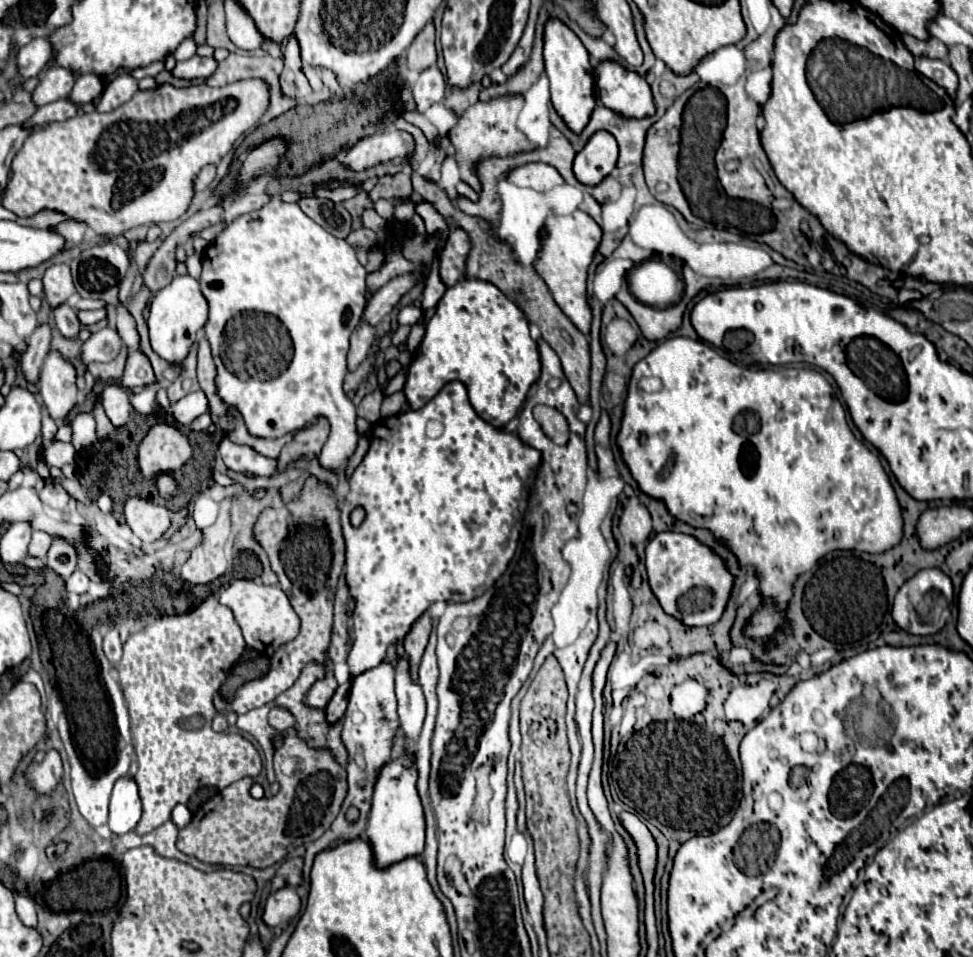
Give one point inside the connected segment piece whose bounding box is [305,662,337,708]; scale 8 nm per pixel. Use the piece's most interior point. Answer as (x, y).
(320, 694)

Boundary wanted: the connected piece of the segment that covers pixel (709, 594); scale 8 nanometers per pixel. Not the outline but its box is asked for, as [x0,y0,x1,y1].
[645,532,735,626]

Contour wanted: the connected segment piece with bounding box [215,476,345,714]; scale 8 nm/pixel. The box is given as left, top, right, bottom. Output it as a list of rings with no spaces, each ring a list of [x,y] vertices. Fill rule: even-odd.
[[[309,476],[295,500],[289,506],[279,508],[265,508],[255,526],[253,526],[255,540],[263,546],[269,556],[271,570],[277,574],[283,592],[289,596],[291,606],[295,608],[301,630],[295,640],[279,646],[271,656],[271,670],[267,676],[243,684],[231,702],[225,702],[219,694],[215,694],[217,710],[235,710],[243,714],[251,708],[263,706],[299,678],[303,666],[311,660],[325,662],[327,648],[331,642],[331,624],[333,624],[333,598],[337,588],[337,578],[345,566],[345,542],[339,524],[339,508],[335,500],[335,492],[329,484],[321,482],[315,476]]]

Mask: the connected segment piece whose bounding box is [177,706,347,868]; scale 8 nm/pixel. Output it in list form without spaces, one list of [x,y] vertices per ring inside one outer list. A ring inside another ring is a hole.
[[[273,706],[269,712],[269,724],[275,728],[281,728],[287,732],[287,738],[279,750],[275,750],[273,756],[273,766],[275,766],[275,776],[281,784],[281,790],[277,792],[275,798],[263,798],[255,800],[249,794],[251,780],[243,778],[239,782],[233,782],[231,786],[223,788],[215,798],[205,802],[193,820],[179,830],[179,842],[177,848],[189,856],[195,856],[203,862],[213,862],[213,864],[225,864],[225,866],[255,866],[255,868],[267,868],[273,866],[275,862],[283,860],[291,850],[297,846],[303,846],[307,842],[317,840],[337,818],[339,808],[345,800],[347,794],[347,772],[341,764],[335,762],[331,750],[325,748],[311,748],[307,740],[299,738],[299,732],[295,728],[295,718],[287,708]],[[283,762],[295,762],[295,770],[291,774],[285,774],[281,770]]]

